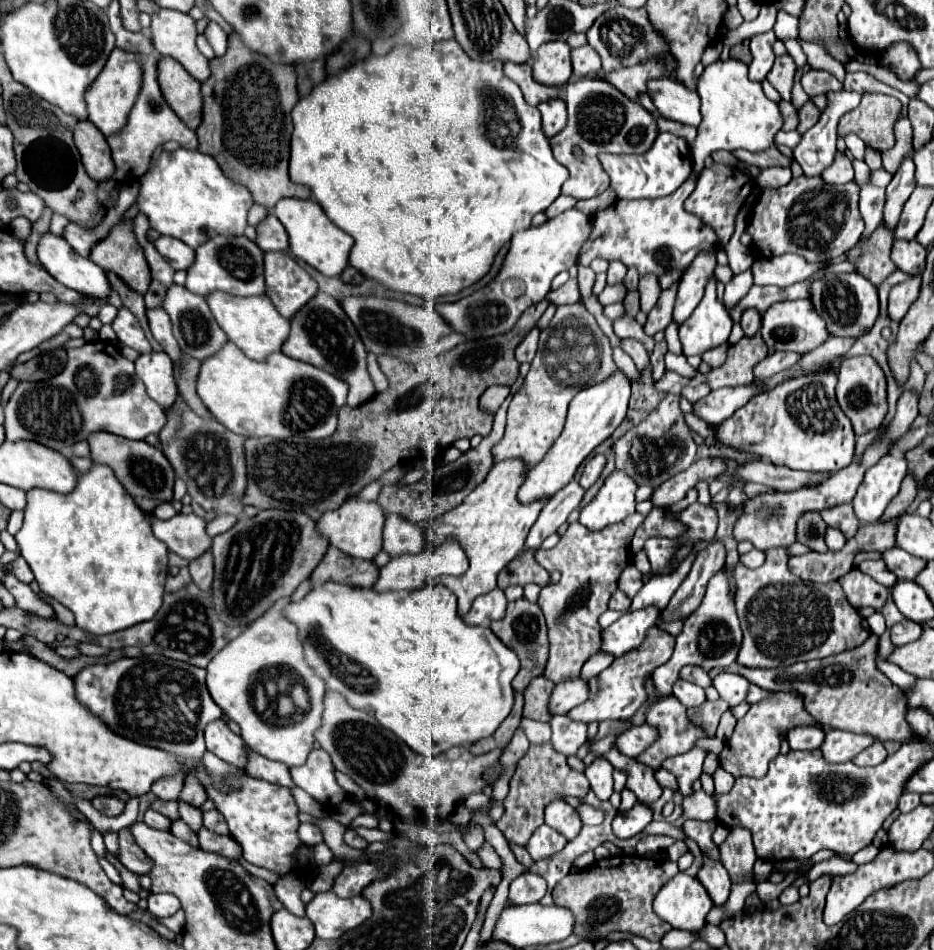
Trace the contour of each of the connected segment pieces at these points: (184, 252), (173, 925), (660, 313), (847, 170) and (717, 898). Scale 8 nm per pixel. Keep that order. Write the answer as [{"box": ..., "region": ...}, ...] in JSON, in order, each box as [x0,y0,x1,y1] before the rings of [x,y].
[{"box":[155,237,195,269],"region":[[[159,237],[155,249],[169,261],[175,269],[187,269],[195,261],[195,251],[175,237]]]},{"box":[160,909,185,933],"region":[[[182,909],[177,911],[173,916],[168,918],[160,919],[160,923],[168,927],[170,930],[172,930],[175,933],[180,933],[184,928],[185,924],[185,914]]]},{"box":[643,285,677,337],"region":[[[677,285],[661,291],[659,301],[657,301],[657,305],[651,309],[649,319],[647,319],[645,327],[643,327],[645,335],[653,337],[655,333],[665,331],[665,327],[671,323],[671,307],[675,305],[675,289],[677,289]]]},{"box":[823,153,853,185],"region":[[[837,153],[835,163],[831,167],[827,167],[827,171],[823,171],[823,181],[831,183],[831,185],[843,185],[843,183],[853,181],[853,165],[851,165],[851,161],[845,155]]]},{"box":[697,857,732,907],"region":[[[705,857],[705,865],[697,873],[697,877],[703,883],[703,887],[707,887],[709,897],[713,899],[713,903],[717,907],[726,902],[730,894],[732,882],[727,870],[721,863],[711,861],[709,857]]]}]

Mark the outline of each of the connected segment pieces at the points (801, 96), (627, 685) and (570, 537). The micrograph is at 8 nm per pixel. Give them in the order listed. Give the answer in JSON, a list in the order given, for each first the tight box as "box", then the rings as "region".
[{"box":[793,63,811,109],"region":[[[805,63],[801,69],[797,69],[797,73],[795,73],[795,85],[793,85],[793,105],[797,107],[797,109],[801,109],[801,105],[805,105],[807,101],[809,101],[809,95],[803,91],[803,87],[801,87],[801,77],[807,73],[807,71],[811,71],[811,65],[809,63]]]},{"box":[567,627,675,723],"region":[[[651,627],[647,631],[645,641],[639,645],[639,649],[615,659],[605,671],[601,671],[597,677],[589,679],[591,683],[591,695],[587,699],[587,703],[573,707],[567,717],[575,719],[575,721],[583,721],[583,723],[591,723],[591,721],[605,721],[605,719],[613,719],[613,721],[623,721],[629,719],[639,705],[645,703],[647,699],[647,691],[645,691],[645,681],[647,677],[655,671],[655,667],[663,665],[669,661],[669,657],[673,655],[673,647],[675,647],[675,637]]]},{"box":[537,513,645,683],"region":[[[633,513],[627,519],[605,527],[603,531],[591,531],[581,523],[571,523],[569,529],[561,535],[559,543],[545,551],[537,549],[537,563],[551,571],[561,571],[561,581],[555,585],[547,585],[539,593],[537,605],[543,609],[549,629],[551,653],[549,663],[545,667],[543,677],[561,683],[571,675],[577,675],[583,663],[595,655],[595,647],[599,647],[599,615],[607,611],[607,603],[617,589],[617,581],[621,571],[629,565],[629,545],[635,529],[645,521],[645,515]]]}]

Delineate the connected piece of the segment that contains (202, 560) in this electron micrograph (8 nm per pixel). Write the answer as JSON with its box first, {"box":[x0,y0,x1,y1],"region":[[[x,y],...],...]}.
{"box":[189,551,213,591],"region":[[[207,551],[207,555],[191,561],[189,573],[191,573],[193,583],[201,591],[209,591],[211,589],[211,581],[213,581],[213,559],[211,559],[211,551]]]}

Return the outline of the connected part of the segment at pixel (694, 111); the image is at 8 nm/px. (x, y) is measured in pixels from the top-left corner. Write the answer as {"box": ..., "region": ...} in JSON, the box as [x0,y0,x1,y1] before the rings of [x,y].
{"box":[649,79,701,127],"region":[[[655,79],[655,83],[649,87],[649,97],[655,103],[659,115],[677,123],[699,127],[701,113],[697,91],[689,91],[671,79]]]}

